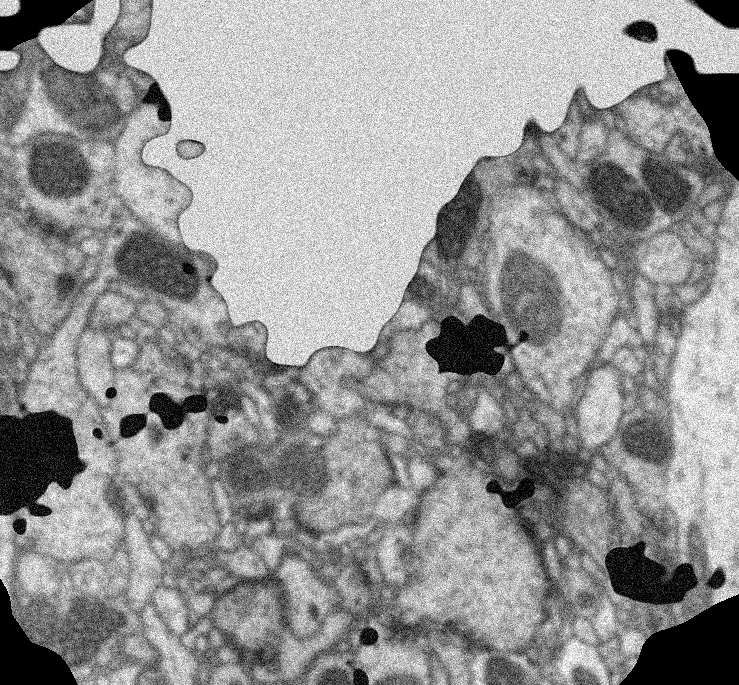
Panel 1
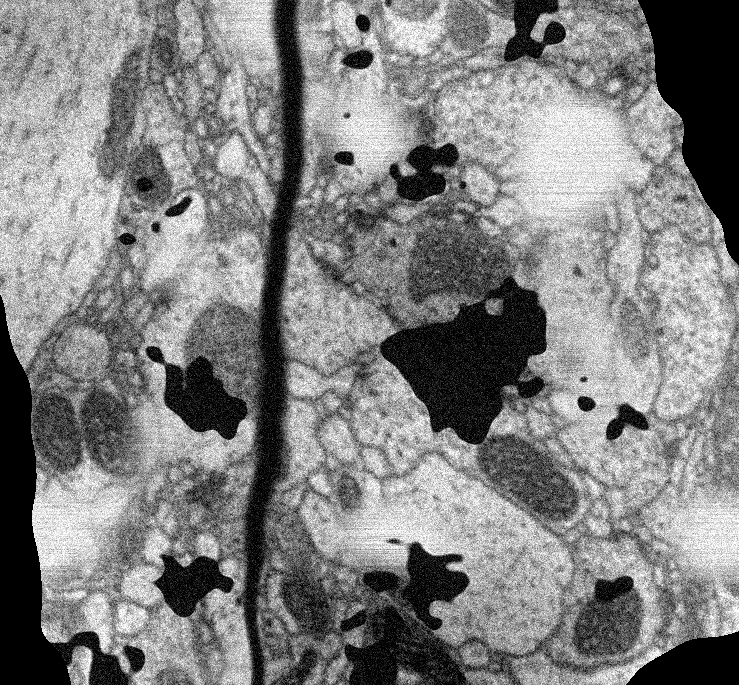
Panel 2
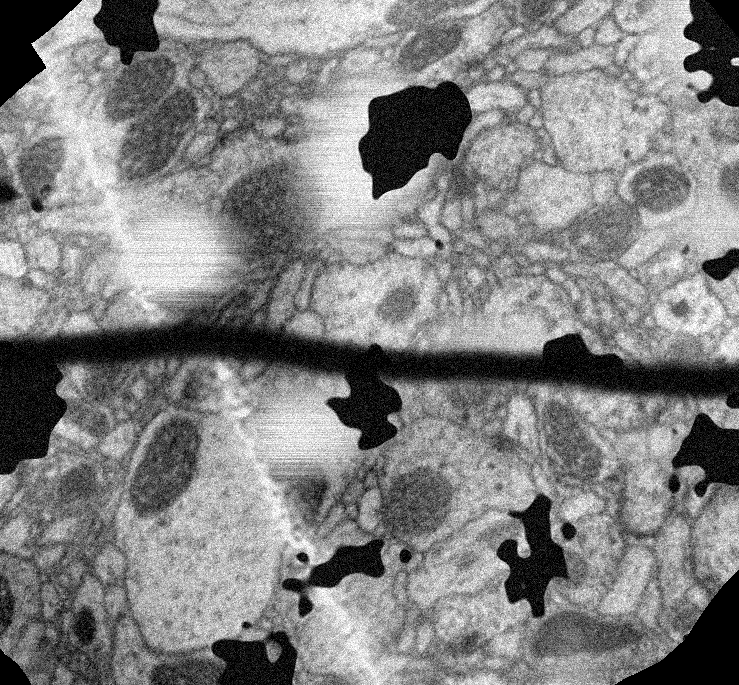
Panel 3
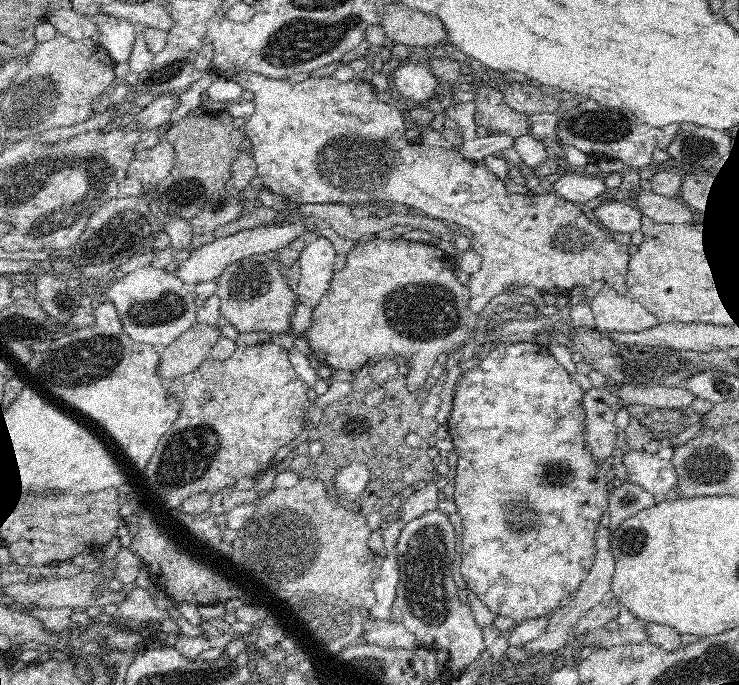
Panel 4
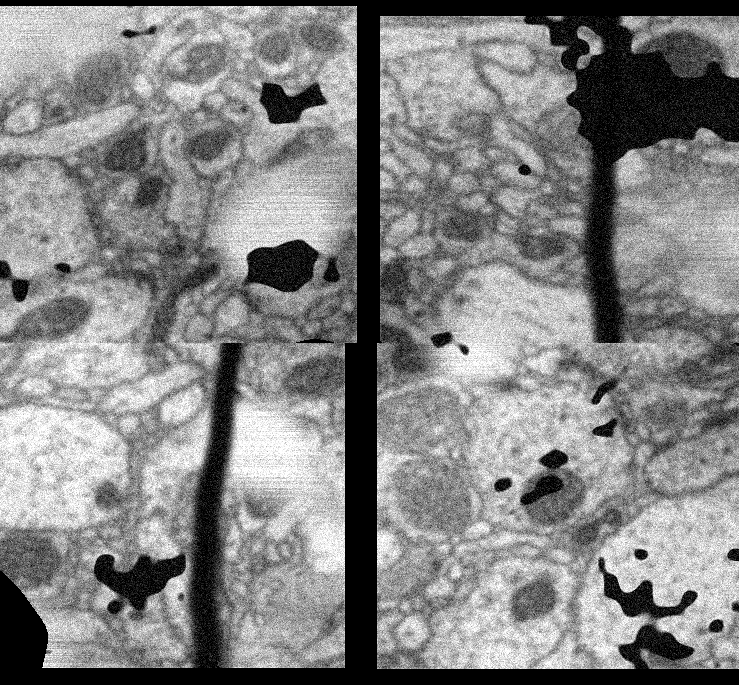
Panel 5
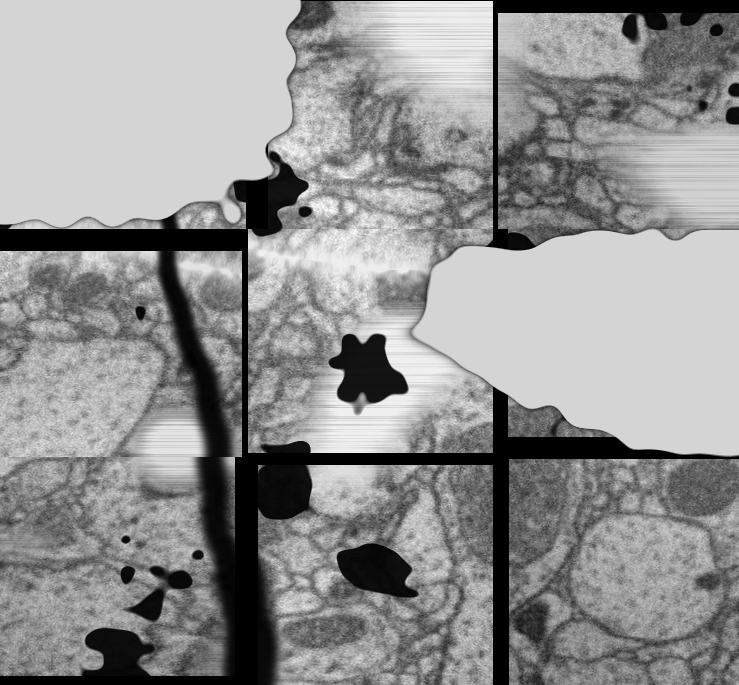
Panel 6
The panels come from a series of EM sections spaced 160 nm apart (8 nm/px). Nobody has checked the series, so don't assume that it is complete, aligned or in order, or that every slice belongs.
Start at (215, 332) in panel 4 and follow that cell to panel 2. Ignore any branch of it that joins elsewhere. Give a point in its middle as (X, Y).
(338, 440)

